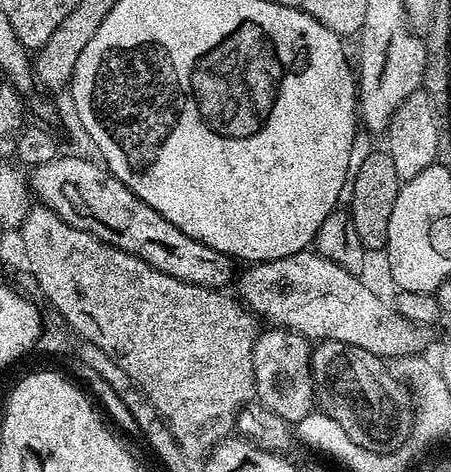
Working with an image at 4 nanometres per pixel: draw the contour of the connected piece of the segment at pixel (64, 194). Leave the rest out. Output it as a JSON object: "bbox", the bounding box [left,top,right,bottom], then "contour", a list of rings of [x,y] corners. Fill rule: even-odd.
{"bbox":[30,156,237,288],"contour":[[[57,156],[46,164],[31,167],[30,190],[43,205],[49,206],[66,224],[82,232],[90,232],[98,240],[138,256],[155,270],[174,276],[193,286],[224,288],[237,273],[237,263],[232,255],[210,248],[206,243],[191,238],[179,230],[170,220],[163,218],[150,204],[146,204],[130,187],[122,184],[112,171],[92,158],[64,158]]]}

